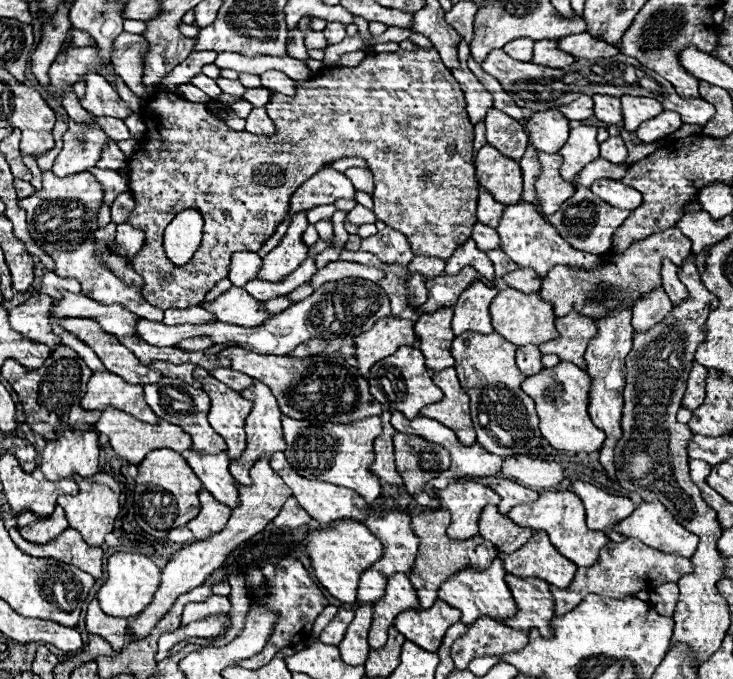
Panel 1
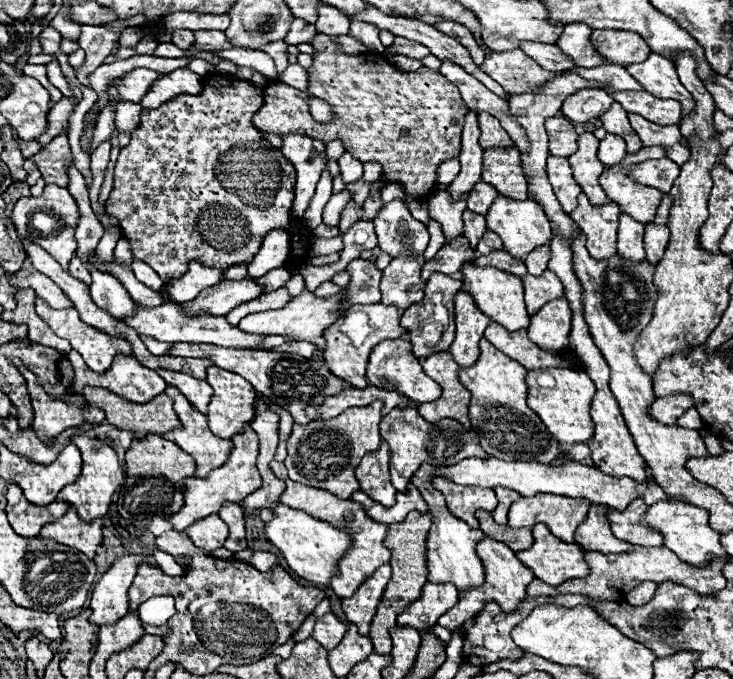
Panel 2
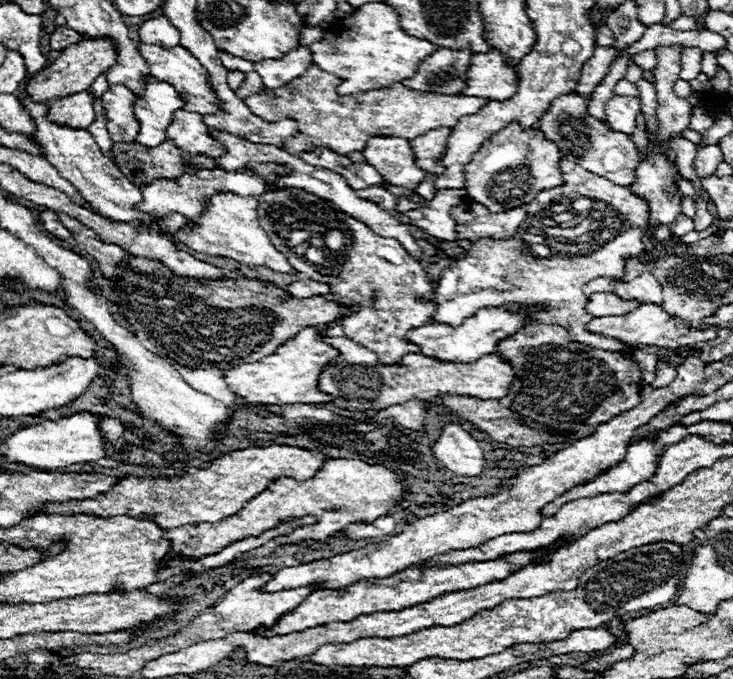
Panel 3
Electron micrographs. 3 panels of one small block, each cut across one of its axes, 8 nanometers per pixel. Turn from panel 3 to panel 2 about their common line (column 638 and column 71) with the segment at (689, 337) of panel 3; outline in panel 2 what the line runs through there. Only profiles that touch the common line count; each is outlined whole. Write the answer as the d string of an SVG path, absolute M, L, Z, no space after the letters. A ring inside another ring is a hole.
M36 298L36 312L38 312L38 316L40 316L42 320L46 320L46 324L48 324L60 338L70 340L72 348L82 354L84 362L86 362L88 368L94 370L94 372L106 372L118 352L120 352L120 354L130 354L130 344L128 344L126 340L114 338L114 336L110 336L110 334L104 334L104 332L100 332L100 330L94 330L94 328L86 326L86 324L80 320L78 310L74 310L74 308L54 310L54 308L50 308L42 298Z

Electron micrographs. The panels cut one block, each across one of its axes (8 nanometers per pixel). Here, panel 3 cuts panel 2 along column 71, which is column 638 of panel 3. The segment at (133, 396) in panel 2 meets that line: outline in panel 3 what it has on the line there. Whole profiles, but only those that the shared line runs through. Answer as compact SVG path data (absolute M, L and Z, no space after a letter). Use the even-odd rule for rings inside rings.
M632 352L632 358L640 364L640 368L642 368L642 384L640 386L646 386L646 384L650 384L652 380L654 380L654 366L656 366L656 360L660 358L660 356L652 356L652 354L644 354L644 352Z

